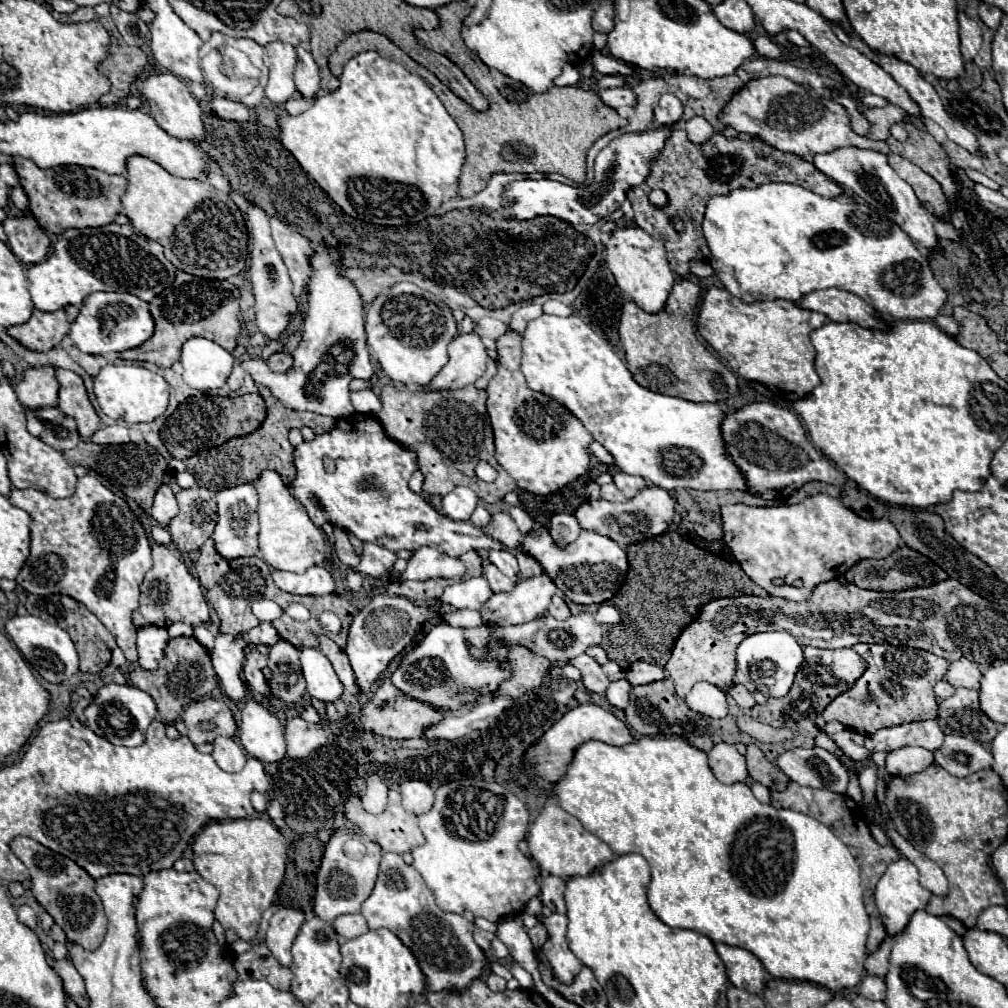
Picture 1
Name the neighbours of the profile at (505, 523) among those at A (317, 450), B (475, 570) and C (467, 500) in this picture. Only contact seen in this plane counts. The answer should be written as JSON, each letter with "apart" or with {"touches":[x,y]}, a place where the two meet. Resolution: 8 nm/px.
{"A":{"touches":[492,538]},"B":"apart","C":"apart"}

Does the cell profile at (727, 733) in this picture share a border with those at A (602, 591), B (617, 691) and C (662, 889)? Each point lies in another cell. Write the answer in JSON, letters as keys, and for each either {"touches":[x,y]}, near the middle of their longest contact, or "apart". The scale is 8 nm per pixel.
{"A":"apart","B":{"touches":[629,699]},"C":{"touches":[675,736]}}

